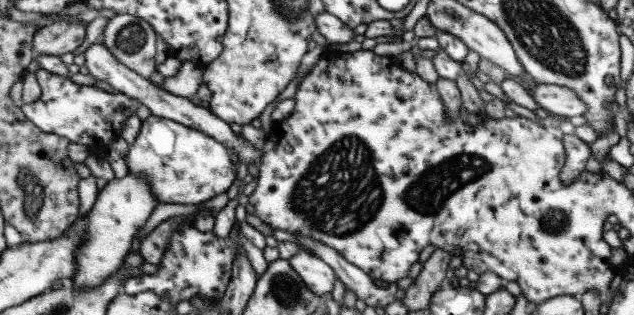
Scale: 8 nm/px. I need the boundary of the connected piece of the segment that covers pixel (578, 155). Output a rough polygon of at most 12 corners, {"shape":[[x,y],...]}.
{"shape":[[575,134],[563,136],[561,182],[585,172],[591,144]]}

